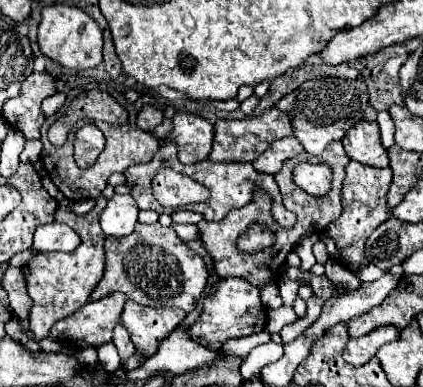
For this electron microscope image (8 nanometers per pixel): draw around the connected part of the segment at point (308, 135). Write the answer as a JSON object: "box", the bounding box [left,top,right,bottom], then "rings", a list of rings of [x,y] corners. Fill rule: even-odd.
{"box":[275,77,369,155],"rings":[[[323,77],[303,83],[293,93],[285,95],[275,107],[289,115],[293,123],[293,133],[301,141],[303,149],[309,155],[321,155],[321,151],[329,143],[343,139],[347,129],[363,119],[367,105],[369,105],[369,93],[363,81]]]}

